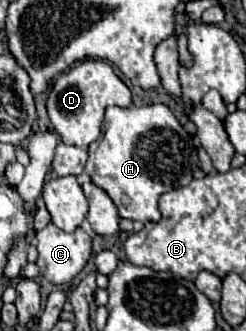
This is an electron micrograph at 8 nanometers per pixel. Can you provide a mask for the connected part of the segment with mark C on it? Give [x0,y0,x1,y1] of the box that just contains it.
[37,223,93,285]

